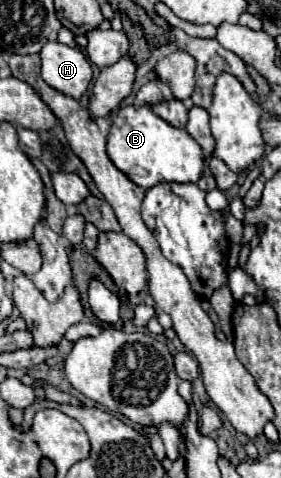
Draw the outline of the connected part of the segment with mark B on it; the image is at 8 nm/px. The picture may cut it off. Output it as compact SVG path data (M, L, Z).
M133 104L123 106L113 122L107 136L107 154L111 162L127 174L131 182L141 188L153 188L161 182L191 182L195 184L203 172L201 146L187 134L187 130L173 128L161 120L149 106Z

